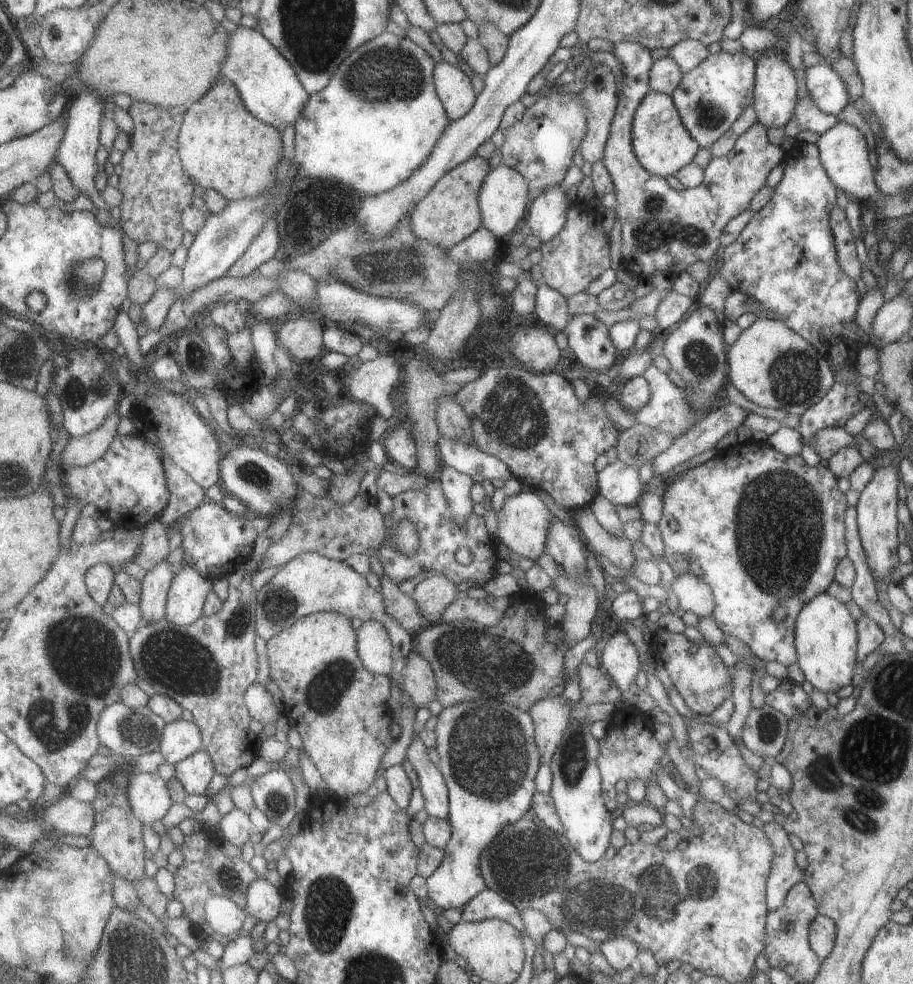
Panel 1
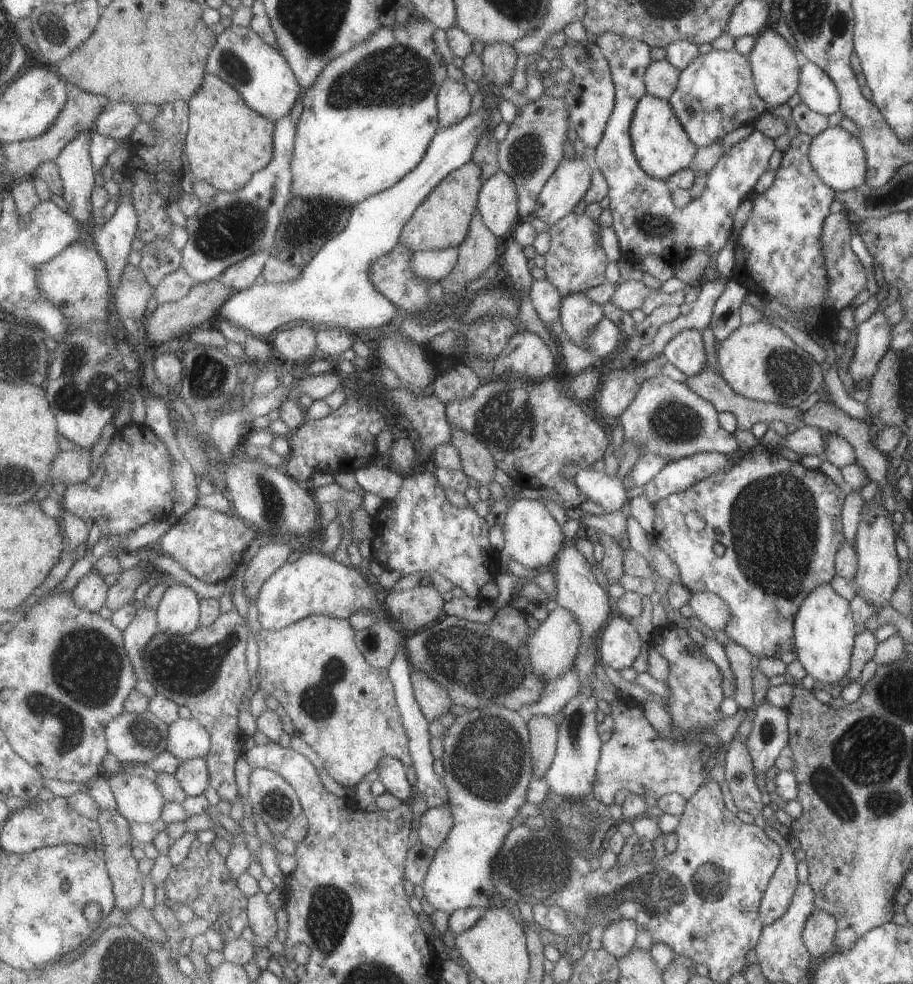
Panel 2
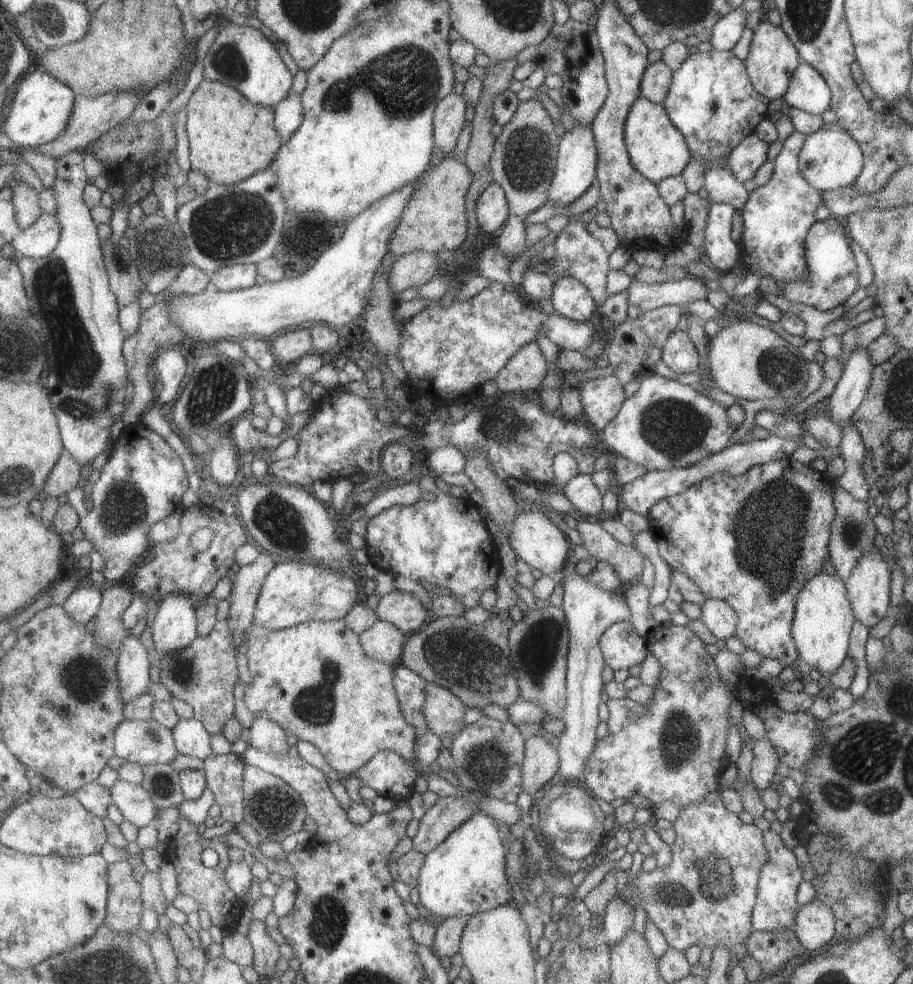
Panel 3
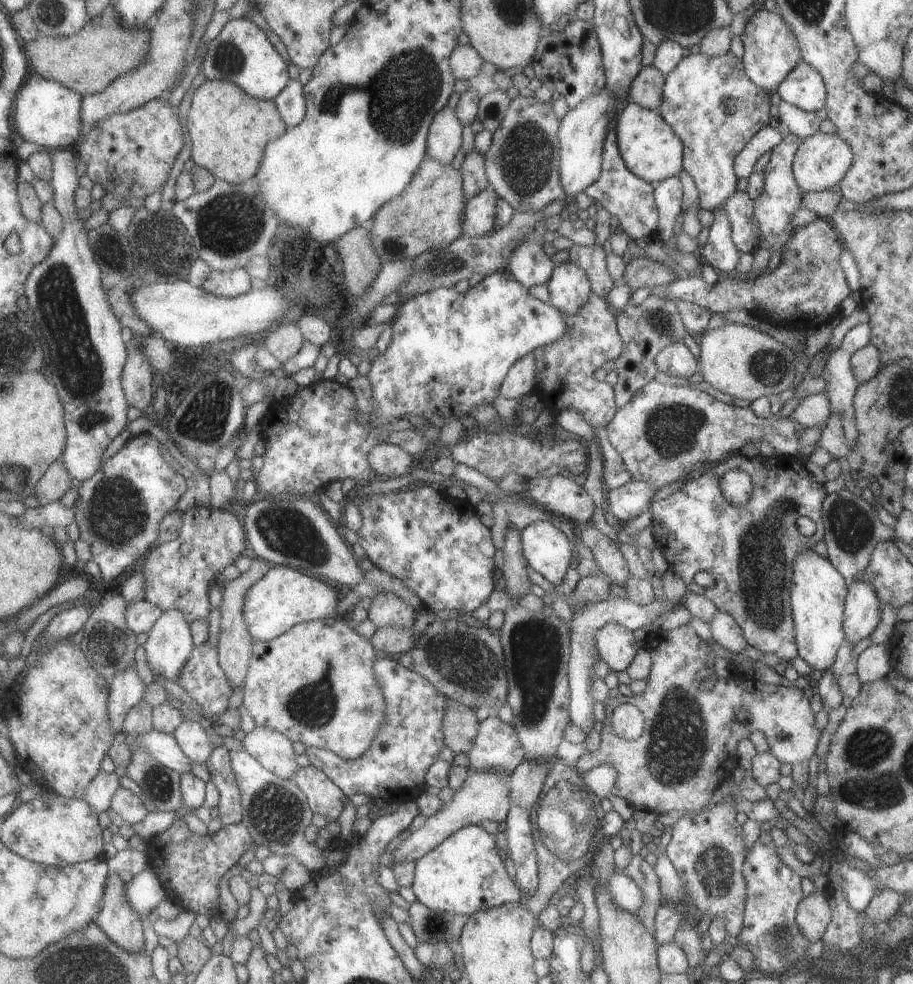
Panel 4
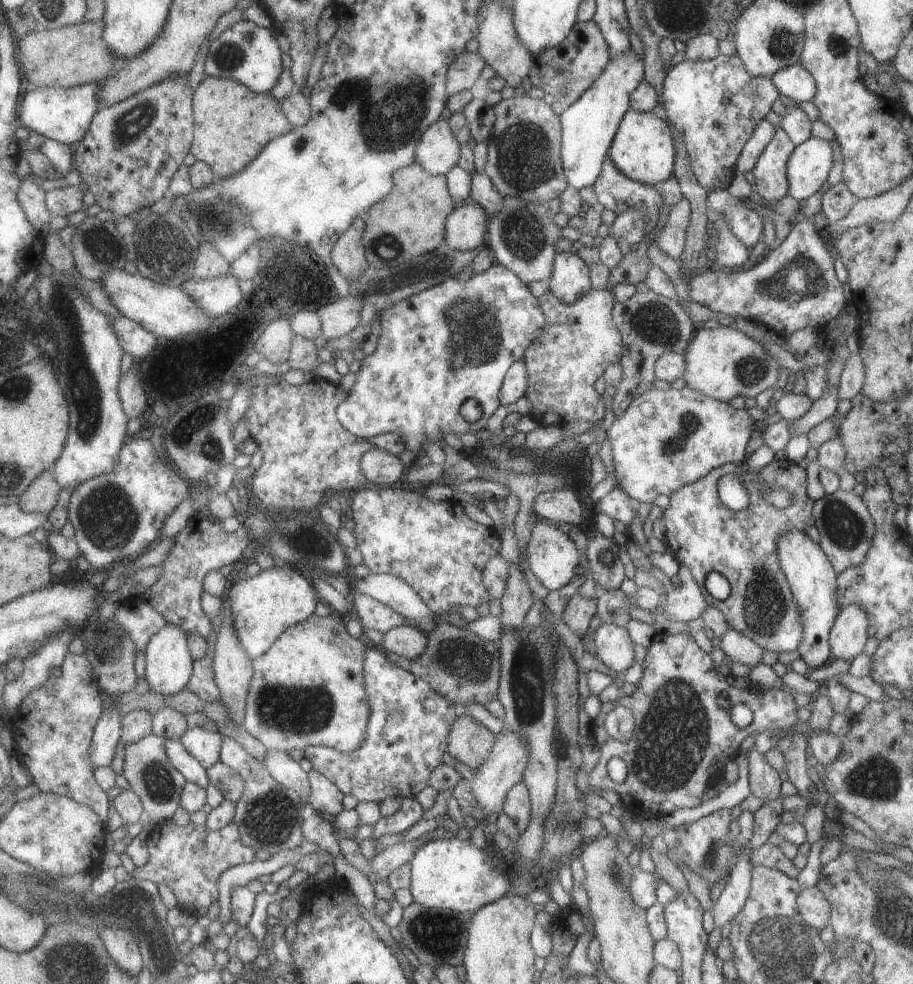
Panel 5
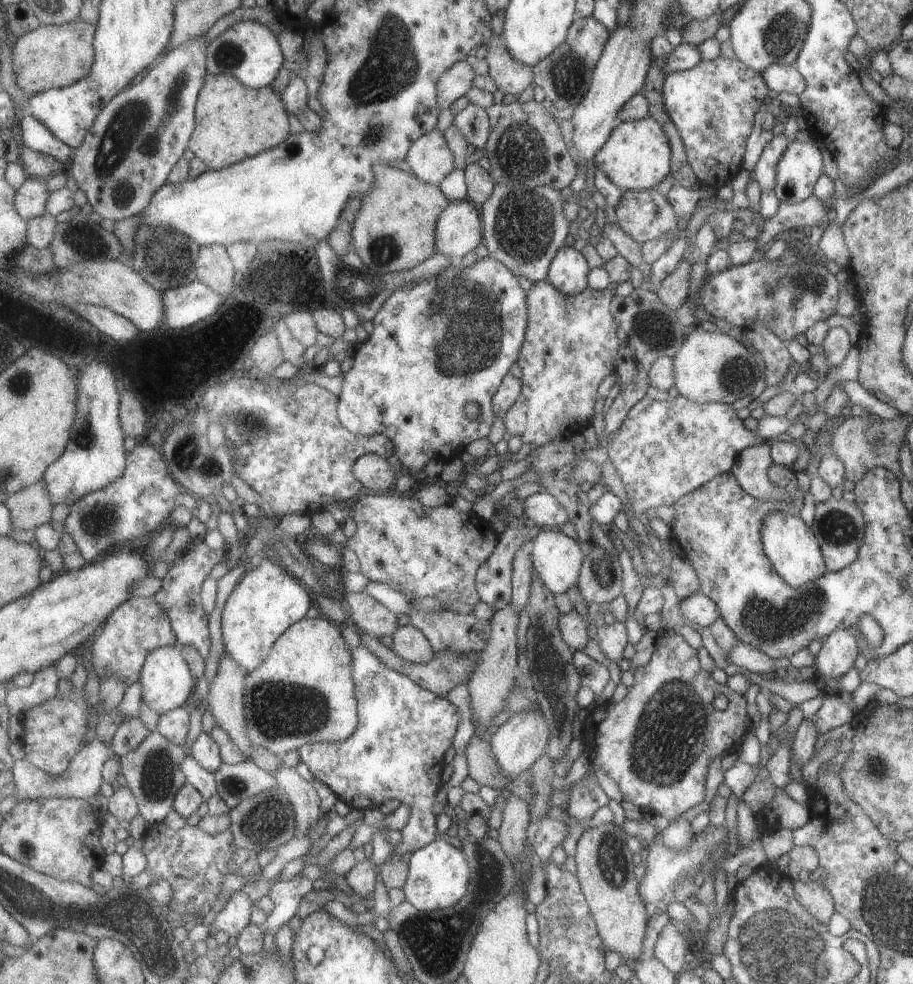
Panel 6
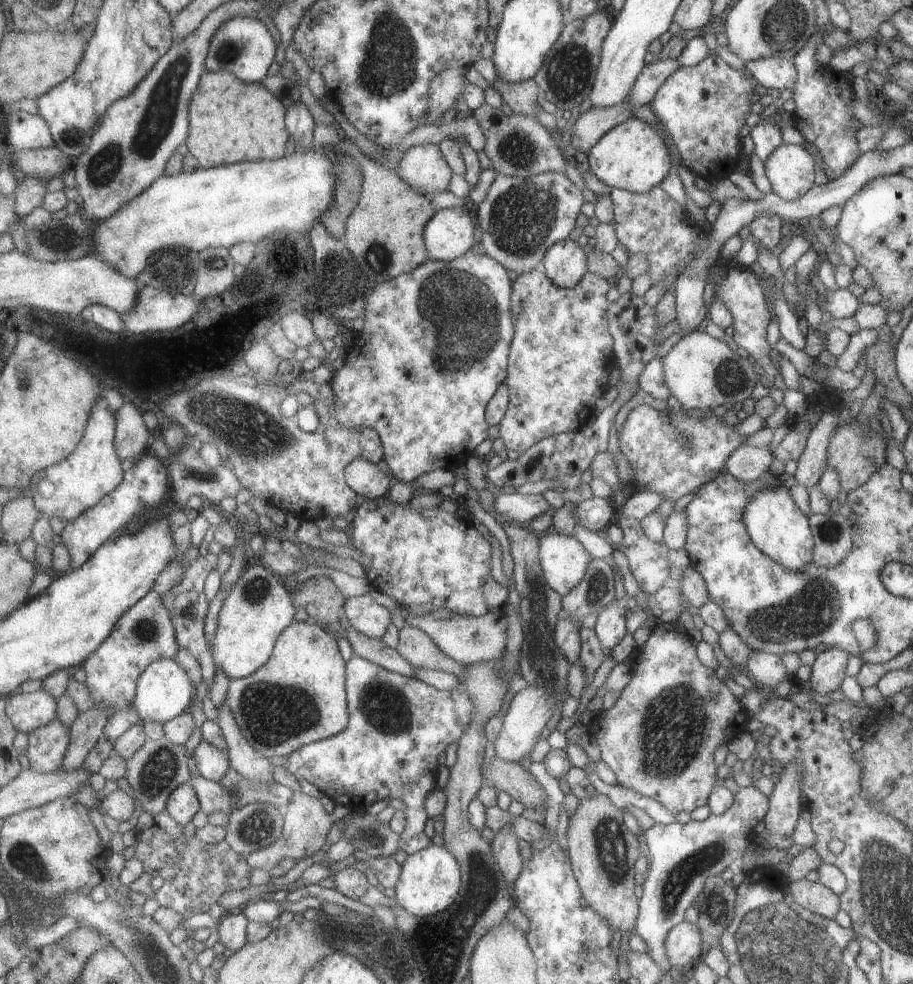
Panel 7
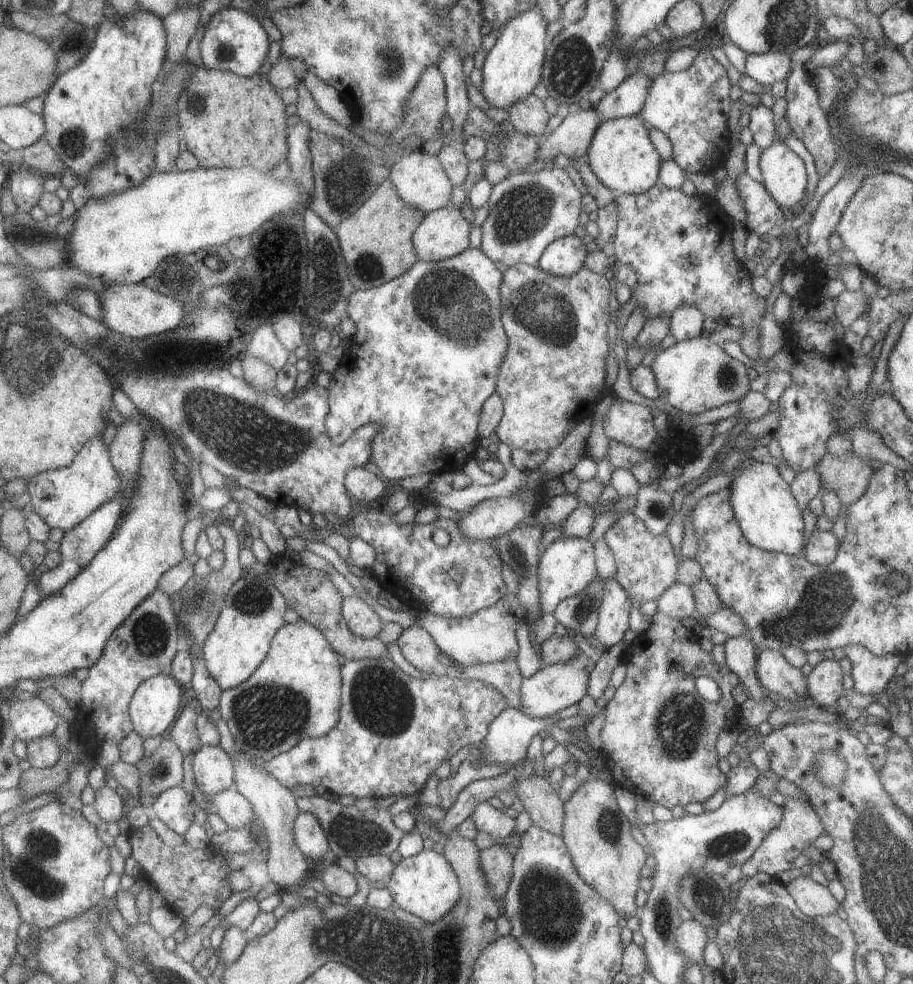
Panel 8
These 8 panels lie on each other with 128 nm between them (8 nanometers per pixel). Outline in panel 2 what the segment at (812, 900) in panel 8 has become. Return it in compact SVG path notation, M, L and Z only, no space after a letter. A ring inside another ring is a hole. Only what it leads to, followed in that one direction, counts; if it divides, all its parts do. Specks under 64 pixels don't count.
M813 908L803 924L801 940L813 960L825 960L835 952L835 918L825 910Z

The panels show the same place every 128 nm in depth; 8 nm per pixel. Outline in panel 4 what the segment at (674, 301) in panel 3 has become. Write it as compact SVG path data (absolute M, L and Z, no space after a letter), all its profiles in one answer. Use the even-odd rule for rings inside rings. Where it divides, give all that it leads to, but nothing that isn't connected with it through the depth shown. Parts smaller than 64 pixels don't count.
M817 217L801 228L793 230L789 242L783 246L777 268L771 273L727 277L719 275L714 284L707 284L699 274L688 274L682 280L653 288L652 294L666 300L691 302L709 313L747 310L755 318L789 328L792 318L805 316L813 326L829 323L840 312L840 303L850 296L845 274L839 266L842 244L826 218Z

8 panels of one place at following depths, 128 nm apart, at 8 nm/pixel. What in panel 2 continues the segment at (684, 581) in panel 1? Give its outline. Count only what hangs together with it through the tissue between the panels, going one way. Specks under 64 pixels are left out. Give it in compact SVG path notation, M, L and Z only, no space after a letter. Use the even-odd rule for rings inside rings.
M690 592L687 606L693 612L693 619L698 619L701 624L713 632L723 630L729 620L727 604L716 594L710 592Z

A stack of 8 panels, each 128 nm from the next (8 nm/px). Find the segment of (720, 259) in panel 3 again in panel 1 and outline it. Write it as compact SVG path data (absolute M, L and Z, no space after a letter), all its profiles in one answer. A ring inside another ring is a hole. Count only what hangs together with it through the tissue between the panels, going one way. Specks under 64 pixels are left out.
M613 42L609 51L616 60L623 64L625 80L619 88L618 102L615 108L614 118L610 124L610 136L607 138L606 148L603 150L601 164L609 172L609 178L613 183L613 193L616 198L614 214L621 226L621 258L627 272L635 274L640 280L648 280L655 270L669 278L674 278L691 262L714 262L721 249L720 238L723 228L733 217L741 214L749 206L751 197L765 184L765 178L769 171L780 164L785 155L784 150L773 146L767 138L763 125L755 121L741 136L738 136L733 148L719 158L710 158L707 168L704 170L703 180L689 189L676 191L669 187L665 178L651 174L638 161L633 149L633 120L638 106L650 92L649 72L652 64L650 49L633 42Z

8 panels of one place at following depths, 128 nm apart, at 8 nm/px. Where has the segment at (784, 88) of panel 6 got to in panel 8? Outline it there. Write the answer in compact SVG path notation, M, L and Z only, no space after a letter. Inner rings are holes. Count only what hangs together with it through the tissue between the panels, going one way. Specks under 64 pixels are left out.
M783 52L747 55L745 75L763 87L769 88L774 83L787 79L790 66L790 56Z

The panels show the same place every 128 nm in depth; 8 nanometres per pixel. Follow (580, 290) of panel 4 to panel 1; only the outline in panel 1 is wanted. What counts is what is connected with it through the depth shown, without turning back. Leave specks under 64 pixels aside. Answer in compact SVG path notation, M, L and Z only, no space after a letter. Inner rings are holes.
M593 314L573 316L563 332L567 334L575 359L586 369L602 375L602 371L614 365L617 350L609 330Z

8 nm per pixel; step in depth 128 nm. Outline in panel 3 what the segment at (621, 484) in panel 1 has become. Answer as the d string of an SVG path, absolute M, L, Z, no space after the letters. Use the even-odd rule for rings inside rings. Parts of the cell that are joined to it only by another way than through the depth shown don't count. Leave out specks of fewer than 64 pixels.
M580 473L567 484L565 489L561 489L556 484L556 480L553 485L573 504L580 518L599 519L601 517L603 496L591 481L590 475Z

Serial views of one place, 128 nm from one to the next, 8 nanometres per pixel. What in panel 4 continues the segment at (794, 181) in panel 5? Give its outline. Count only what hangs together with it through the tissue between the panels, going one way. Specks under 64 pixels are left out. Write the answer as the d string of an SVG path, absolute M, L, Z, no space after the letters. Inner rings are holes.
M818 131L799 144L795 157L792 159L791 171L794 180L805 193L828 190L838 184L847 170L850 170L853 158L850 146L838 135L823 134Z

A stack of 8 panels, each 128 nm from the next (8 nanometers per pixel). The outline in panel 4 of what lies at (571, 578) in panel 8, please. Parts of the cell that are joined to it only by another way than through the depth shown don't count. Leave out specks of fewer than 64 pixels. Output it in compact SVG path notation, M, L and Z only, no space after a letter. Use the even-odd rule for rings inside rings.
M537 521L524 528L521 537L524 545L524 554L530 568L540 573L555 587L563 584L565 574L571 569L571 560L573 560L575 555L576 546L571 545L571 538L561 532L557 521Z

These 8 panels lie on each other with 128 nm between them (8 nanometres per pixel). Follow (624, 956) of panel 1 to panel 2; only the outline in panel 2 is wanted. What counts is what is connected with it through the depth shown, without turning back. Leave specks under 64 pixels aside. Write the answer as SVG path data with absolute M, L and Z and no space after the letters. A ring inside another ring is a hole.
M619 918L603 929L601 947L616 959L625 956L635 945L636 924L633 920Z

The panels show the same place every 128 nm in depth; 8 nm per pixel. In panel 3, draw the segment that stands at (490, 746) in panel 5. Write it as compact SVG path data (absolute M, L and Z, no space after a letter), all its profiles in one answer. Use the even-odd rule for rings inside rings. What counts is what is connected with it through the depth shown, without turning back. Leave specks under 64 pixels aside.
M426 680L425 716L429 728L439 737L445 734L457 737L468 724L465 724L466 704L447 688Z

